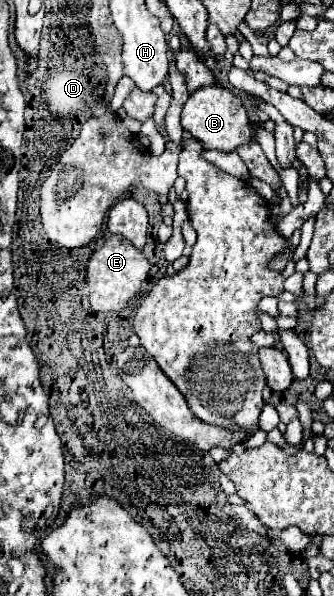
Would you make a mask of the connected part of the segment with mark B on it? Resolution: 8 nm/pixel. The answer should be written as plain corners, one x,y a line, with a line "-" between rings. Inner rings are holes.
206,86
192,92
182,110
182,128
204,144
206,150
220,150
220,152
234,152
238,146
248,144
252,140
252,128
246,116
246,108
242,100
232,94
228,88
222,86

